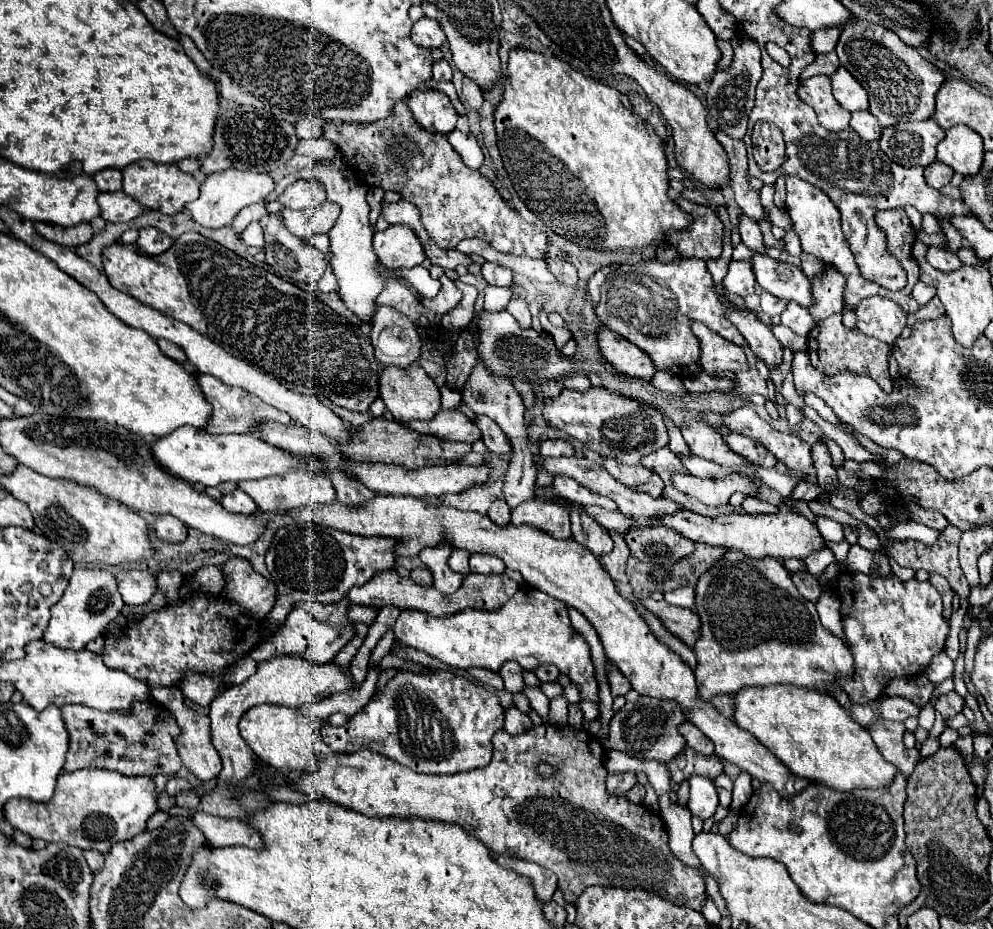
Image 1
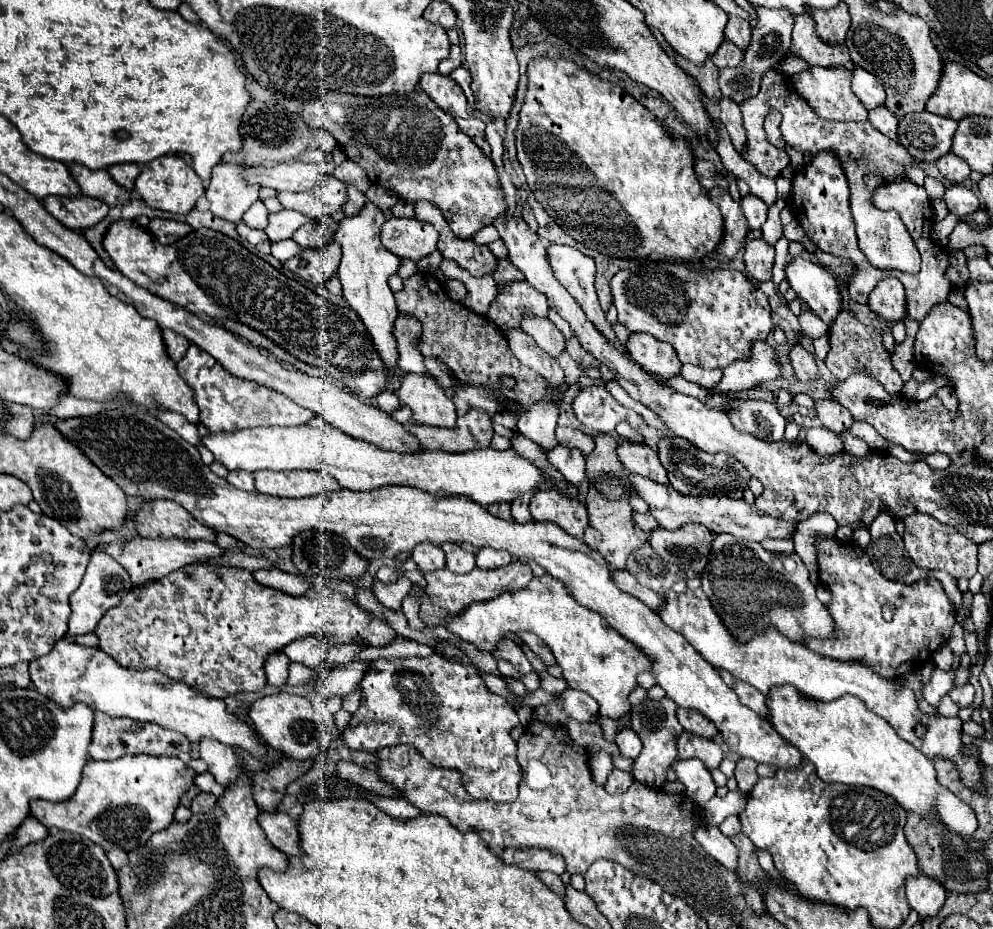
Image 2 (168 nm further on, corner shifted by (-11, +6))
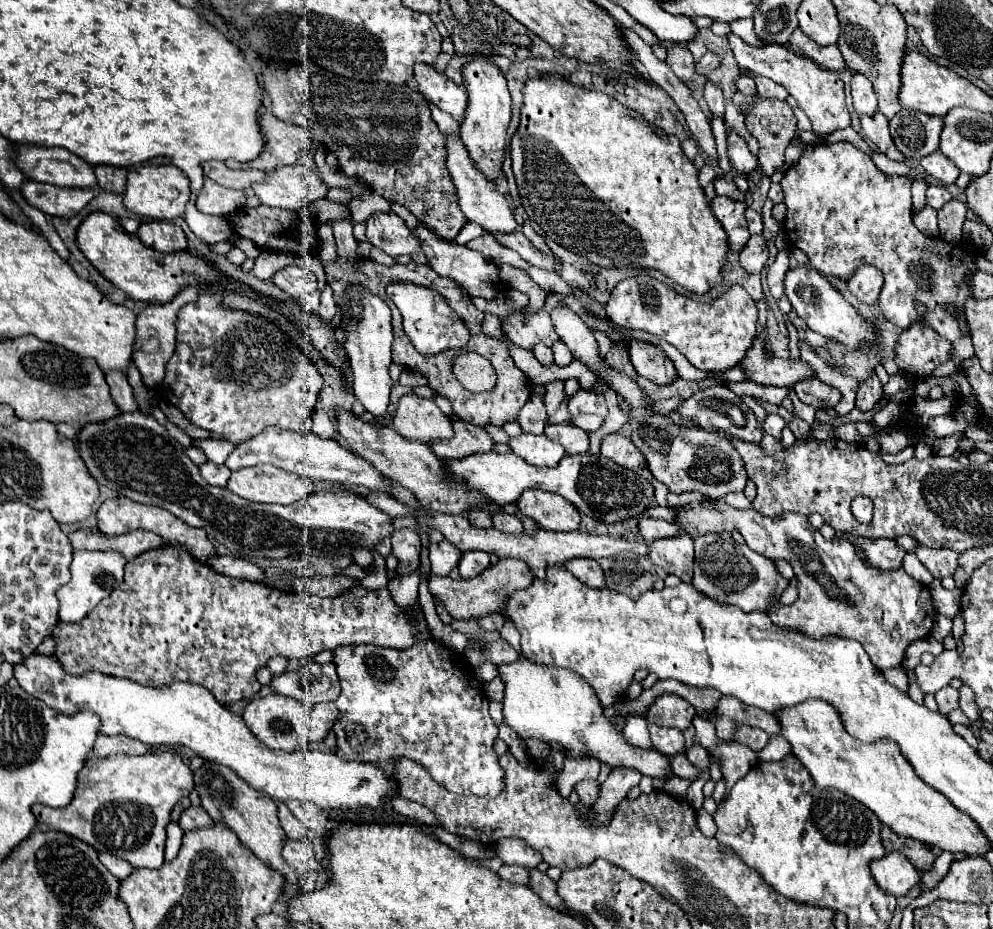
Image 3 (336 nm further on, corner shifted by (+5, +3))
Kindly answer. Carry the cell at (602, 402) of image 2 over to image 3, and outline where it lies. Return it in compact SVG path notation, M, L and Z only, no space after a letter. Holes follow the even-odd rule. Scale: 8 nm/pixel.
M580 389L578 393L574 393L568 401L568 413L572 417L580 415L580 413L594 413L600 417L606 417L606 401L604 395L598 395L594 391L586 391Z

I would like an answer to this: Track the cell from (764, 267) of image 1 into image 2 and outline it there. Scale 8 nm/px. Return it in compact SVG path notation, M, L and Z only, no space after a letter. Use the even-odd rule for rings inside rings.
M794 258L786 268L790 286L802 298L812 312L816 312L828 326L842 310L842 296L836 278L822 264L808 258Z

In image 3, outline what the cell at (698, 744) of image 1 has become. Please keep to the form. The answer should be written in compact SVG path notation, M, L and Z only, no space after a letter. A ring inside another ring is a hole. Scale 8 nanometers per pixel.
M664 693L648 707L648 721L654 725L664 725L672 729L688 729L692 727L692 719L696 717L696 709L682 697Z

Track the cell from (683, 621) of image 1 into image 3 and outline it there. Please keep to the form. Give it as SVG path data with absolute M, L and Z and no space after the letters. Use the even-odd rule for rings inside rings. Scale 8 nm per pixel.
M572 559L568 561L568 565L564 565L574 577L578 577L582 583L598 589L598 587L606 587L604 581L604 571L600 569L598 561L594 559Z

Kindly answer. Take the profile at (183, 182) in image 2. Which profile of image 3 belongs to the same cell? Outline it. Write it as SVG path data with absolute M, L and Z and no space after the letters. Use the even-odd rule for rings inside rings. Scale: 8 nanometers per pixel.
M142 163L128 171L128 183L124 191L124 207L140 217L152 217L170 221L184 215L184 207L190 197L190 181L176 165L154 165Z

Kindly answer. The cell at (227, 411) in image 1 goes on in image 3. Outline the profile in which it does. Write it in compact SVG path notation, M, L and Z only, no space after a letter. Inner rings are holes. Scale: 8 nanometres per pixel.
M204 293L194 303L188 303L178 311L176 329L176 351L166 363L166 377L158 391L162 399L168 399L174 407L178 407L196 427L220 433L222 439L234 445L258 435L268 425L284 427L296 433L312 431L312 413L324 381L314 363L300 349L294 349L274 323L256 315L226 311L220 307L218 295Z

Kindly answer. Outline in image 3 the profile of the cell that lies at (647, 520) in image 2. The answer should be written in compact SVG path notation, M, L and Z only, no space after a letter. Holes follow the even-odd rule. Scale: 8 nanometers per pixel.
M648 517L638 521L638 531L648 543L654 539L660 539L660 537L672 537L672 535L682 533L668 521L658 521L658 519L648 519Z

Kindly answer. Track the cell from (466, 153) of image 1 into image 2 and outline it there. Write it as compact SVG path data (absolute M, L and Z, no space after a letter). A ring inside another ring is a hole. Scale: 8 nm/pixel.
M470 116L470 118L454 118L454 120L456 120L458 128L460 128L464 134L468 134L468 136L472 138L472 142L474 142L476 146L480 146L486 156L490 156L490 144L486 142L486 134L484 134L486 124L484 124L480 118L476 118L476 116Z

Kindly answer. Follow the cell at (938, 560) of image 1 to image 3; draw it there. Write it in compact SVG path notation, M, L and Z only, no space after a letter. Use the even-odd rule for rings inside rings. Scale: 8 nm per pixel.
M918 543L914 549L914 555L932 573L934 579L950 577L958 569L960 553L956 553L954 549L928 549L926 545Z

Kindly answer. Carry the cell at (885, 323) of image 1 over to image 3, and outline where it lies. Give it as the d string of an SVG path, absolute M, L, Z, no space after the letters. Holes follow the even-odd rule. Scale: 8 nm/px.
M860 267L854 273L854 277L848 281L850 293L856 295L866 305L878 301L880 285L884 285L884 279L880 277L880 271L876 267Z

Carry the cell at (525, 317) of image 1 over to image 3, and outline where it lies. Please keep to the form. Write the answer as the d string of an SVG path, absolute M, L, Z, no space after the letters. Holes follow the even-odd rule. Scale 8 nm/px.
M534 345L530 351L534 353L534 357L536 357L542 365L552 365L552 363L554 363L552 349L550 349L550 347L546 347L546 345Z

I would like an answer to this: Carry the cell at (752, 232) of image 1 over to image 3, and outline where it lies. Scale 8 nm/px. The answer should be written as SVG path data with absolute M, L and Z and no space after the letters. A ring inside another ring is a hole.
M718 177L714 181L714 187L716 187L716 195L724 195L724 197L736 199L736 201L744 201L746 199L746 195L742 191L738 191L738 187L732 181L728 181L724 177Z

